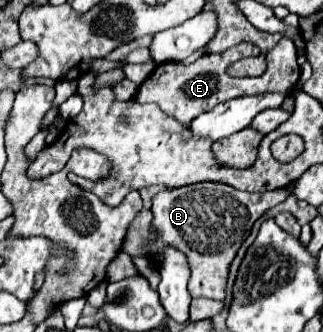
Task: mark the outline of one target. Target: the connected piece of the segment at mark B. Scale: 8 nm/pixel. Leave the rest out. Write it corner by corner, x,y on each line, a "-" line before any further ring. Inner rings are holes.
209,181
187,185
181,189
163,189
153,197
151,205
151,233
155,235
155,239
147,247
149,261
157,267
163,261
163,247
175,247
177,251
183,251
191,269
191,295
223,301
229,265
241,243
249,237
253,223
265,211
285,201
289,195
291,191
285,187
267,193
243,193
229,185

